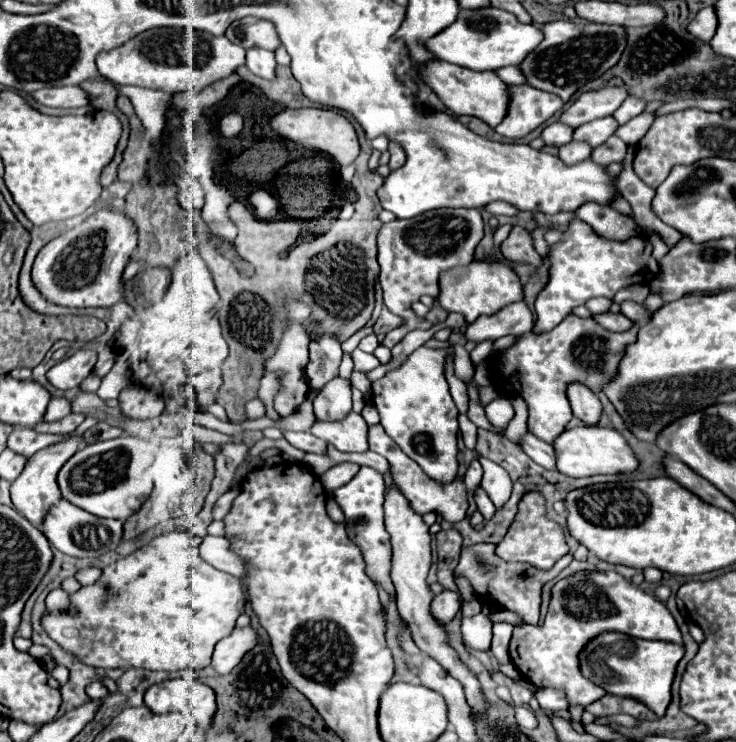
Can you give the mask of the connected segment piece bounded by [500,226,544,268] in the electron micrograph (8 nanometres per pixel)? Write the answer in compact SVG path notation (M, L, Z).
M514 226L510 236L500 244L500 252L508 262L526 262L534 268L538 268L544 258L534 250L534 242L528 230L522 226Z

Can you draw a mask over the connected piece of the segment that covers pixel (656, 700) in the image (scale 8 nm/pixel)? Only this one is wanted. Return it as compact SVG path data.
M608 632L592 640L580 654L582 674L598 686L604 686L608 692L618 696L632 696L642 700L650 710L658 716L664 716L670 700L672 700L672 682L676 674L676 666L682 660L686 648L684 644L674 642L650 642L630 638L626 634Z

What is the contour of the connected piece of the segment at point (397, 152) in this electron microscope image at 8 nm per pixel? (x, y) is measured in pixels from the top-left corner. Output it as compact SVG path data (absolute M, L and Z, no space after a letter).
M390 144L390 146L388 146L388 152L392 154L392 158L390 158L390 168L392 168L392 170L400 168L400 166L404 164L404 160L406 160L404 148L400 148L400 144Z

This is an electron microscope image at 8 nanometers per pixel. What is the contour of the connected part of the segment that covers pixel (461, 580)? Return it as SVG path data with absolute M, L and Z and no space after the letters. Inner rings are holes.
M461 575L456 577L455 583L464 601L470 601L477 598L477 594L475 593L471 584L465 577Z

